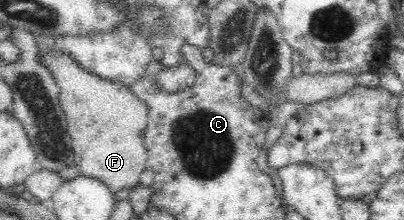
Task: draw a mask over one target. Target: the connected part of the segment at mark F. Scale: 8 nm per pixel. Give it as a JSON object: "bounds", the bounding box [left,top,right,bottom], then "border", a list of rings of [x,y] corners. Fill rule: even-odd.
{"bounds":[40,50,147,193],"border":[[[50,50],[40,56],[42,66],[48,69],[60,89],[60,105],[66,113],[68,134],[72,139],[75,152],[75,166],[80,175],[92,177],[103,182],[113,193],[135,186],[139,182],[140,173],[147,166],[147,148],[143,143],[143,130],[147,125],[147,104],[140,100],[132,88],[119,83],[104,80],[89,70],[84,70],[78,63],[63,52]]]}

